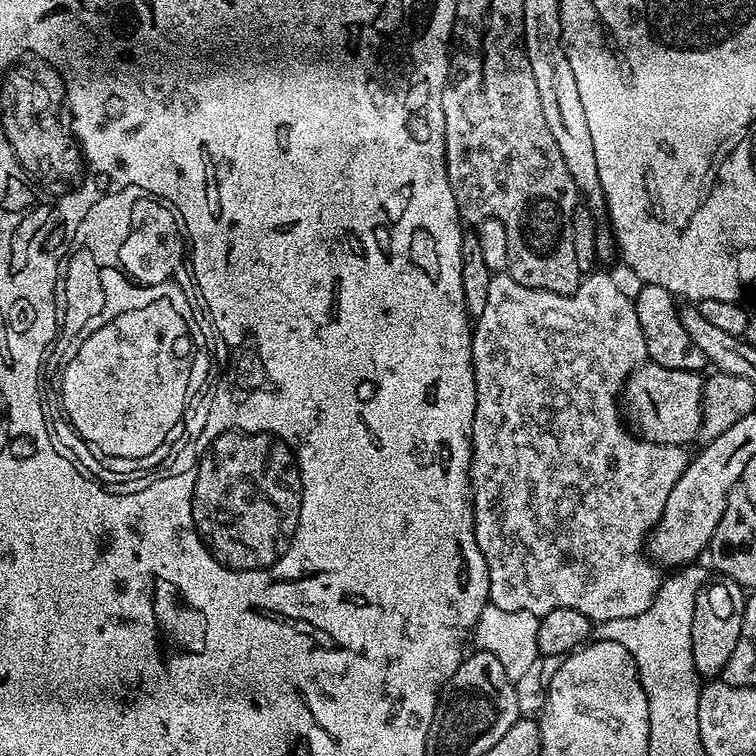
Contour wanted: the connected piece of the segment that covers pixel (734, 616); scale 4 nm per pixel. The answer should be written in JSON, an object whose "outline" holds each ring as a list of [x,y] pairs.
{"outline":[[[723,578],[709,579],[698,594],[694,606],[694,622],[690,626],[690,650],[694,654],[696,673],[702,678],[719,677],[720,672],[734,654],[738,634],[742,634],[745,589],[738,582]]]}

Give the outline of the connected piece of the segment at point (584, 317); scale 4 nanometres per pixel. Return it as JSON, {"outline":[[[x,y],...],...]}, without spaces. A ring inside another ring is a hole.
{"outline":[[[596,270],[591,274],[585,275],[583,279],[581,279],[580,288],[574,296],[559,296],[553,292],[543,292],[542,290],[527,288],[518,282],[514,282],[514,278],[507,274],[493,275],[492,281],[490,282],[490,290],[486,297],[486,310],[482,310],[482,314],[475,317],[474,320],[472,330],[472,365],[474,366],[474,386],[476,387],[476,409],[474,410],[474,422],[472,423],[472,461],[468,467],[468,478],[472,486],[474,538],[478,542],[478,550],[482,550],[482,558],[486,558],[488,598],[491,604],[500,607],[502,610],[526,610],[530,614],[541,617],[550,614],[550,610],[565,608],[566,610],[578,610],[578,614],[586,614],[586,618],[593,622],[613,620],[614,618],[632,618],[634,614],[642,614],[642,610],[646,610],[646,606],[650,606],[650,602],[654,602],[654,598],[660,589],[662,572],[661,569],[645,555],[646,541],[649,532],[652,531],[652,527],[658,522],[658,518],[662,518],[662,510],[666,510],[666,500],[670,495],[670,490],[673,490],[674,484],[678,482],[683,471],[686,470],[690,456],[684,453],[687,451],[685,451],[681,445],[655,444],[654,442],[645,440],[643,436],[637,434],[629,427],[625,417],[622,415],[622,393],[624,384],[628,381],[629,374],[648,360],[648,351],[646,350],[646,338],[642,338],[642,326],[638,323],[638,314],[636,313],[633,297],[631,295],[627,296],[606,273],[600,271],[601,270]]]}

